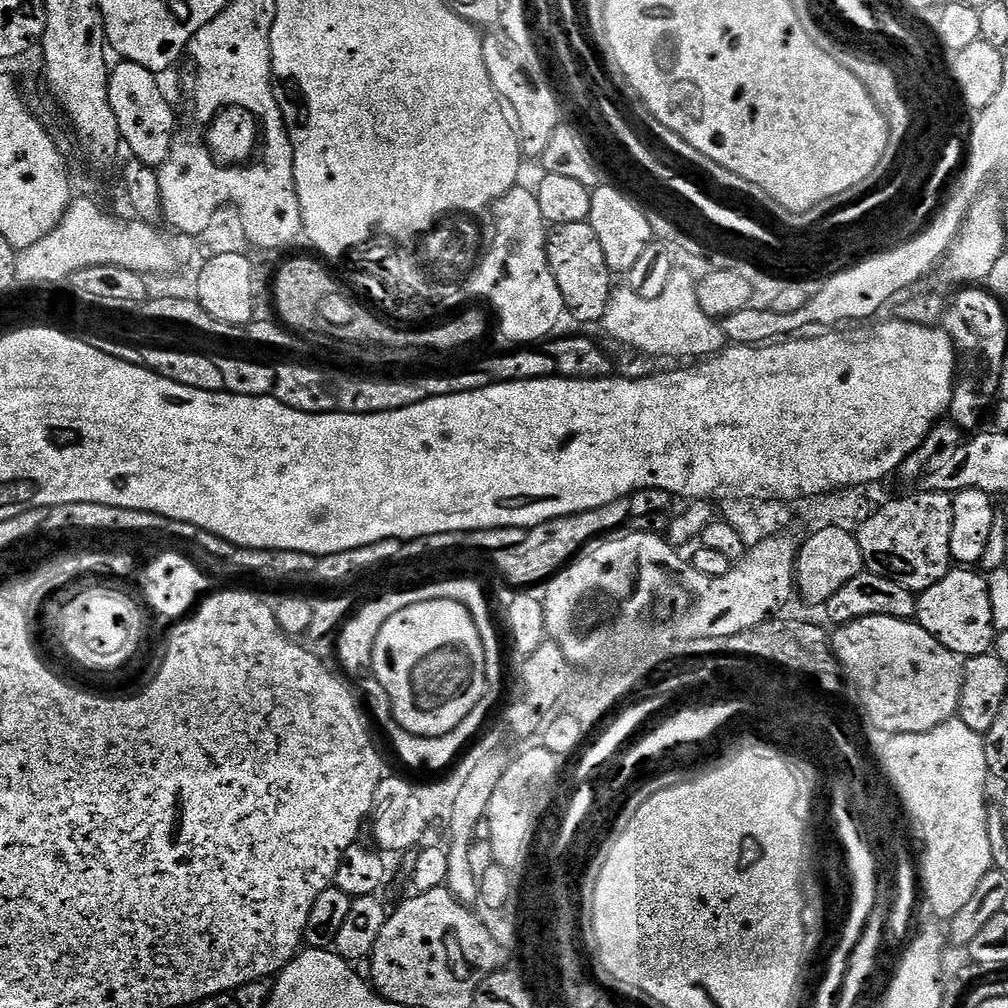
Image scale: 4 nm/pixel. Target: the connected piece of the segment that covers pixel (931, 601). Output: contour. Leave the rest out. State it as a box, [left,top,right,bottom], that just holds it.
[916,566,998,658]

